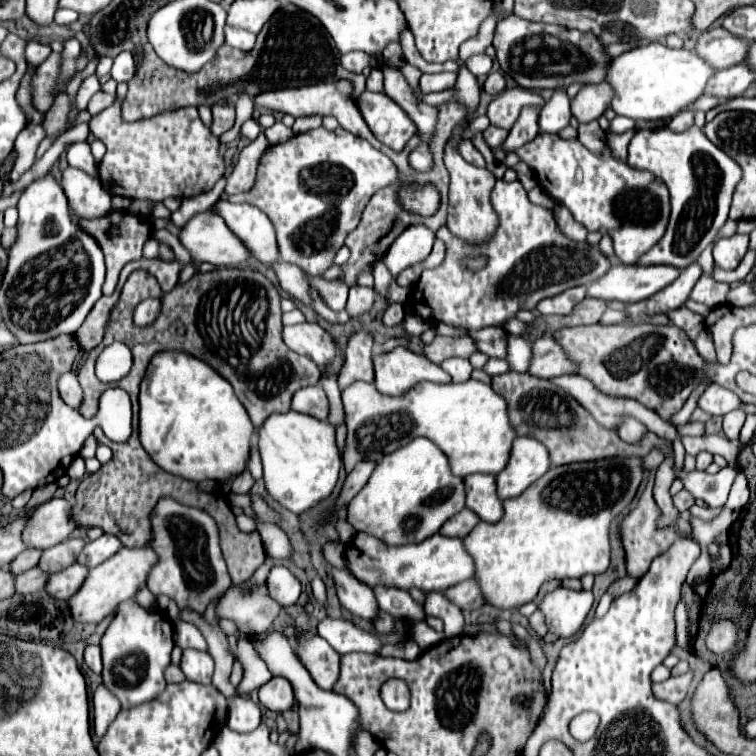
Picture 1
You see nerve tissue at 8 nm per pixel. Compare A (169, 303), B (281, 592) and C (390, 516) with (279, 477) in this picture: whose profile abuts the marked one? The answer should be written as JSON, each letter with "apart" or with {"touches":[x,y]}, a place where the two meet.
{"A":{"touches":[271,415]},"B":"apart","C":"apart"}

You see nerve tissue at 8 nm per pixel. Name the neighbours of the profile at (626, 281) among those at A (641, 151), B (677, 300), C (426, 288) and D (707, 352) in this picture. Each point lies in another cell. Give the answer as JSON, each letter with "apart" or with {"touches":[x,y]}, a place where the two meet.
{"A":{"touches":[660,263]},"B":{"touches":[655,293]},"C":{"touches":[601,275]},"D":"apart"}

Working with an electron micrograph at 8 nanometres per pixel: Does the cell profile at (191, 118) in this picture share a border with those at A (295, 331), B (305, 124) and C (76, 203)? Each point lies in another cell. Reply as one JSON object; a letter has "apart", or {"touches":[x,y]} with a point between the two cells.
{"A":"apart","B":"apart","C":{"touches":[103,186]}}

